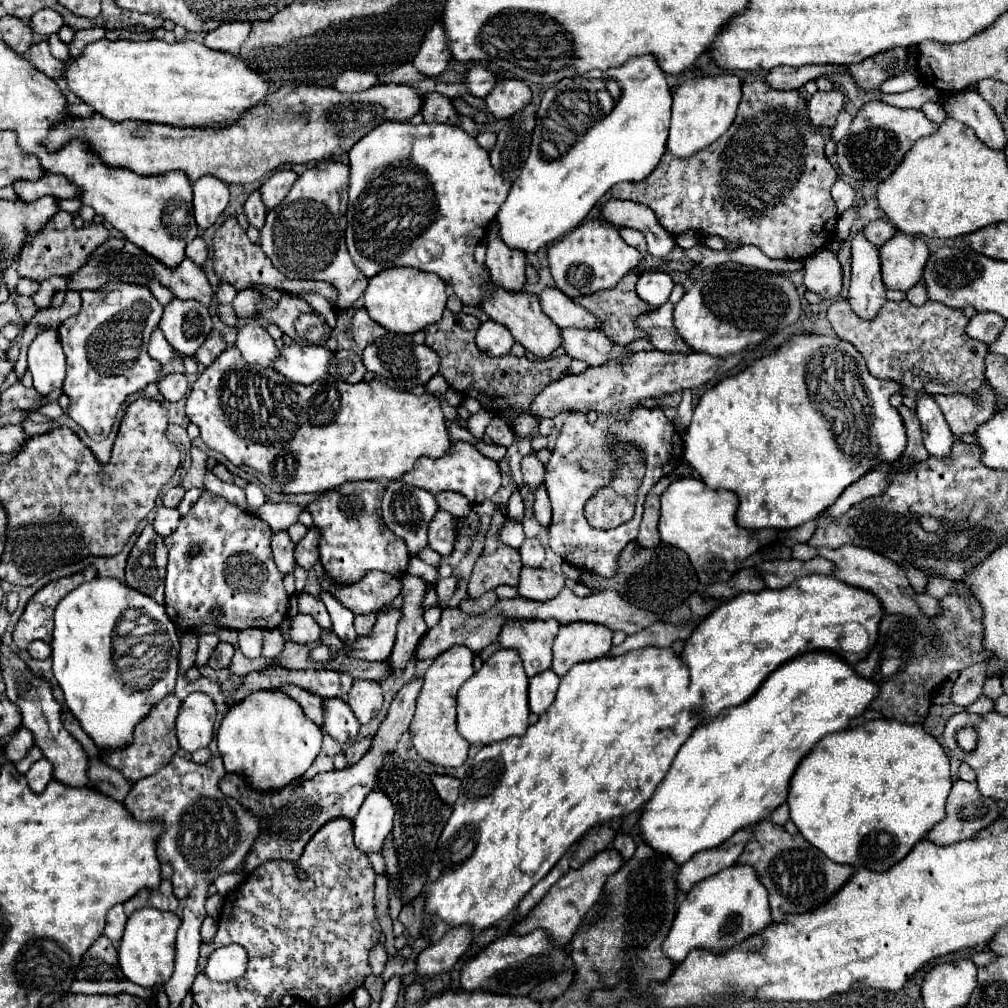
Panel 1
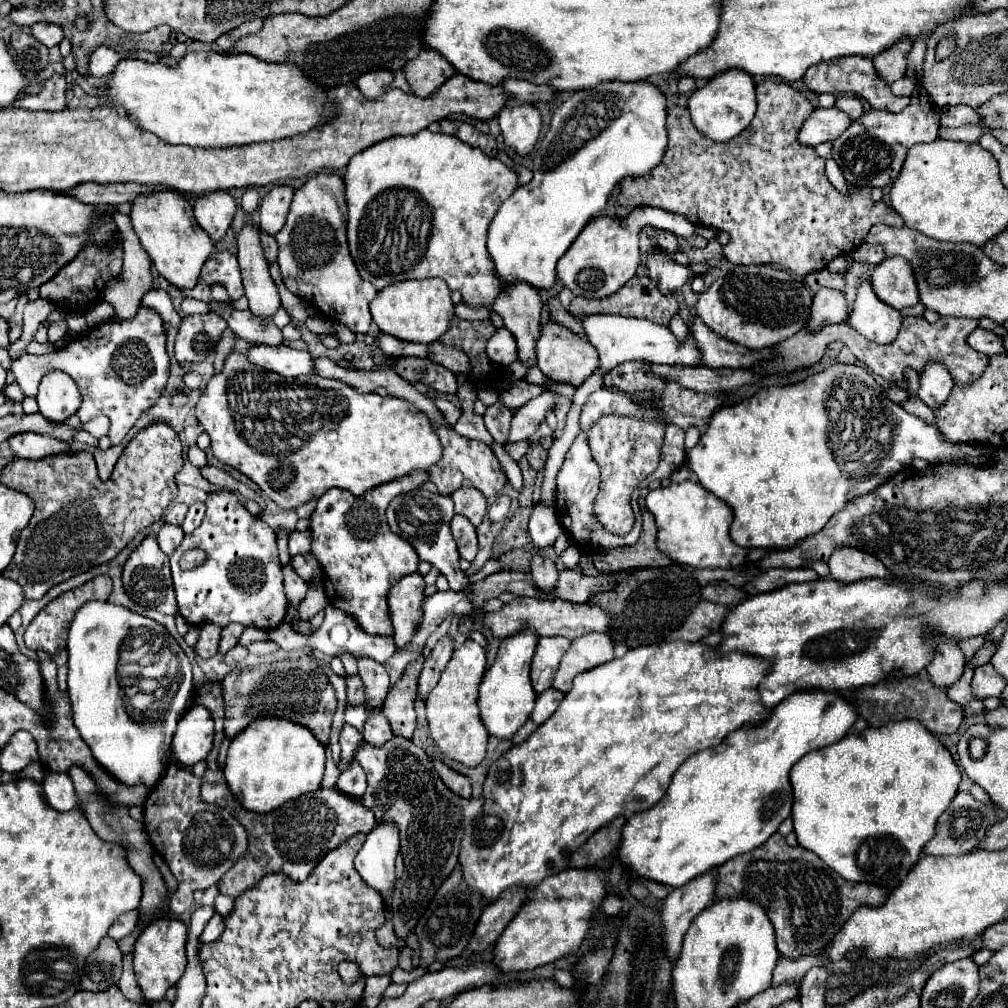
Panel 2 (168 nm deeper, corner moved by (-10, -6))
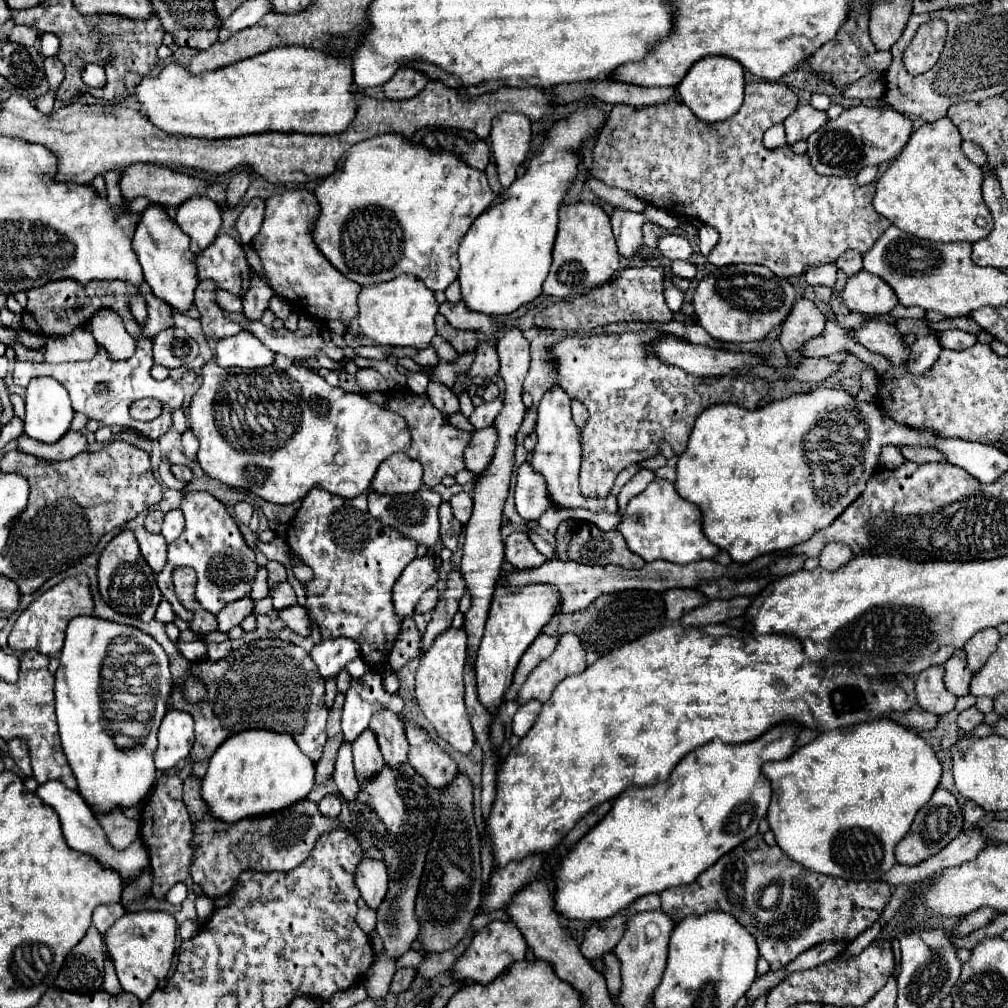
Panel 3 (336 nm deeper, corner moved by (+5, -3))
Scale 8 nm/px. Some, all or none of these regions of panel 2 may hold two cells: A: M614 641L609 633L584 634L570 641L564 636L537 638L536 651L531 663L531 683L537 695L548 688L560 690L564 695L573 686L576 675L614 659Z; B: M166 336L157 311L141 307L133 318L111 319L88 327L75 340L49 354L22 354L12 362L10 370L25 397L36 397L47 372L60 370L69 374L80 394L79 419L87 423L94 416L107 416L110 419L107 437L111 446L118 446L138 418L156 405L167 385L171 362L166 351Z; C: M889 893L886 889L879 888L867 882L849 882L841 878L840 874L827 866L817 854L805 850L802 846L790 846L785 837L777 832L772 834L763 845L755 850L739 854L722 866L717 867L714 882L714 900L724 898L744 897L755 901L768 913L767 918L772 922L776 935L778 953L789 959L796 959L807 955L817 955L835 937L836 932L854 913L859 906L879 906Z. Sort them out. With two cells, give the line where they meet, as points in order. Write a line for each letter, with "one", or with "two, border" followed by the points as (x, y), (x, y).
A: two, border (571, 641), (569, 648), (560, 658), (551, 684), (552, 686)
B: one
C: one

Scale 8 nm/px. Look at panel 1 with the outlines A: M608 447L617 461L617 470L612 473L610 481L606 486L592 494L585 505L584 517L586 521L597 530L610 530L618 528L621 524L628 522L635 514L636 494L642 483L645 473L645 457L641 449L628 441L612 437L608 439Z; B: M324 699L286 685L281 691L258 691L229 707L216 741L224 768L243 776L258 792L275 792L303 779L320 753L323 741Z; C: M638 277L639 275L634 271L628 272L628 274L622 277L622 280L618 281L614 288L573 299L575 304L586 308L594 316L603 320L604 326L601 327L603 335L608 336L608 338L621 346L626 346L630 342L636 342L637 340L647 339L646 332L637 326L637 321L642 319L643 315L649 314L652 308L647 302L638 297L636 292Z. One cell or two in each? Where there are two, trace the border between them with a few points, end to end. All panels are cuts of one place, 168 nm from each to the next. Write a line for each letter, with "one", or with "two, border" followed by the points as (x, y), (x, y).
A: one
B: two, border (280, 691), (289, 695), (299, 705), (303, 713), (320, 729)
C: one

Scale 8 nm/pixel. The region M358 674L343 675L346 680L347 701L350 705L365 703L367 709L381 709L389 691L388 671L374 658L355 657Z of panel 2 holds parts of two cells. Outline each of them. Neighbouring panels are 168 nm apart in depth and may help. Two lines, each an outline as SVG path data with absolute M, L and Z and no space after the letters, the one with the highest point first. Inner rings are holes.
M355 657L358 662L358 675L365 686L365 706L367 709L381 709L389 691L388 671L374 658Z
M358 674L343 675L344 680L346 680L346 693L347 701L350 705L359 705L365 703L365 686L364 681L361 681Z

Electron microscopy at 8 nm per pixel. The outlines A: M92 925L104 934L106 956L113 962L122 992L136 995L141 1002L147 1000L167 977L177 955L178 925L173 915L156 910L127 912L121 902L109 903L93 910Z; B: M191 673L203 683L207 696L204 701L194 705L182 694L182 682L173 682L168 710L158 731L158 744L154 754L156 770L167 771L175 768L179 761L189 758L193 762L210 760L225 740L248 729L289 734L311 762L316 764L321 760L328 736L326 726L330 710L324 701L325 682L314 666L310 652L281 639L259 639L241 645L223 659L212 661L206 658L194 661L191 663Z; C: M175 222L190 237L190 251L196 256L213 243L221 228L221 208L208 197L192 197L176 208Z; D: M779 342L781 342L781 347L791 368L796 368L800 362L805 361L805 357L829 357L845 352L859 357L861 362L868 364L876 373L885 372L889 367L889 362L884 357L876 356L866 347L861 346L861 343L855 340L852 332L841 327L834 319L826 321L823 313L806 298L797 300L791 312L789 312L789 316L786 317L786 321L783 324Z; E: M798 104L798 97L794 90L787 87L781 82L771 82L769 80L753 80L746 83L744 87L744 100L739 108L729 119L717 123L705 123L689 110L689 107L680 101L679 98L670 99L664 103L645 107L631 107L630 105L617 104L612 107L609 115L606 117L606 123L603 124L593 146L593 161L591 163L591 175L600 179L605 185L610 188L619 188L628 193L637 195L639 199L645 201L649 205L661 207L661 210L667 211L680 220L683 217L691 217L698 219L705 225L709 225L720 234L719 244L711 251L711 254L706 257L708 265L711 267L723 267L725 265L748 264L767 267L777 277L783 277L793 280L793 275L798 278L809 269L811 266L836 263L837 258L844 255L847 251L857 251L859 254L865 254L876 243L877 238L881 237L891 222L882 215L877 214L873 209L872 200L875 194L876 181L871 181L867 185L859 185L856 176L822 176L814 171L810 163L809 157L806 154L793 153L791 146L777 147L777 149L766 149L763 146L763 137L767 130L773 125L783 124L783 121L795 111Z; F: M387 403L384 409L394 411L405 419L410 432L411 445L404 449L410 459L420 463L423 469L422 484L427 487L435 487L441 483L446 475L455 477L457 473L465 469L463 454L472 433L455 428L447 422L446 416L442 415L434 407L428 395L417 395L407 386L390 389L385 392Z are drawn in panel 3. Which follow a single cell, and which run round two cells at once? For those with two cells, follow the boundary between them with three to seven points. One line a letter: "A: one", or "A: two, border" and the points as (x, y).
A: two, border (126, 911), (114, 922), (103, 933)
B: two, border (168, 709), (184, 710), (193, 720), (193, 743), (189, 751), (190, 757)
C: one
D: two, border (827, 321), (821, 332), (811, 338), (801, 348), (801, 353), (805, 356)
E: one
F: one

